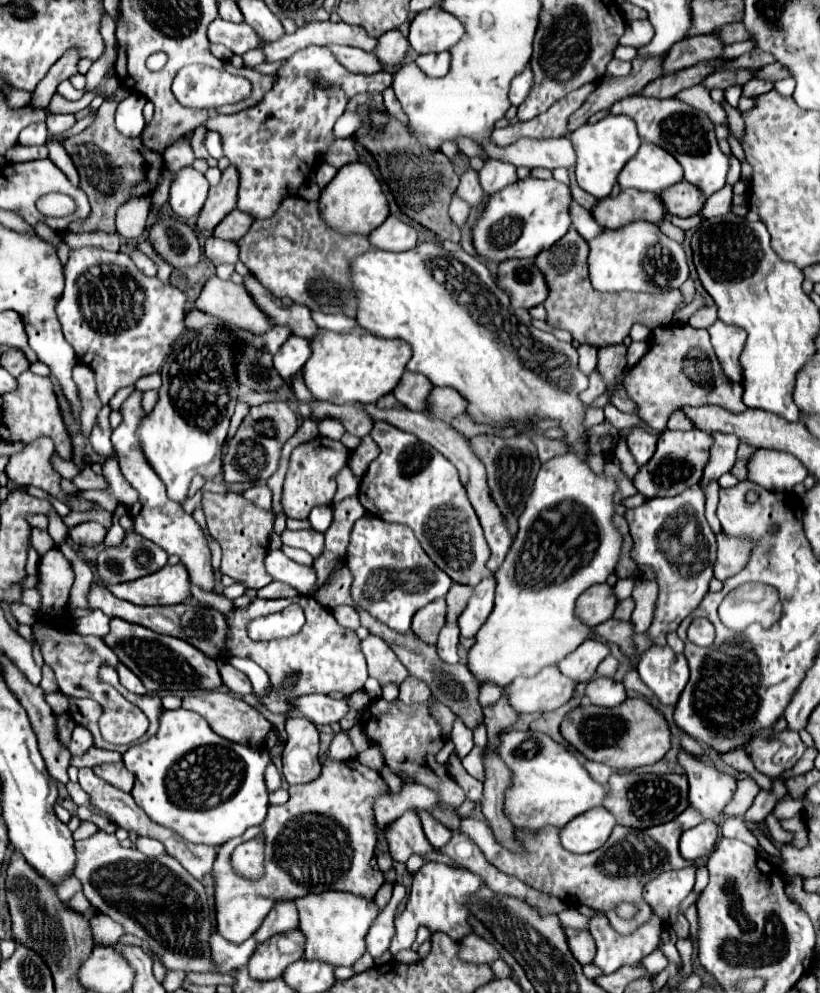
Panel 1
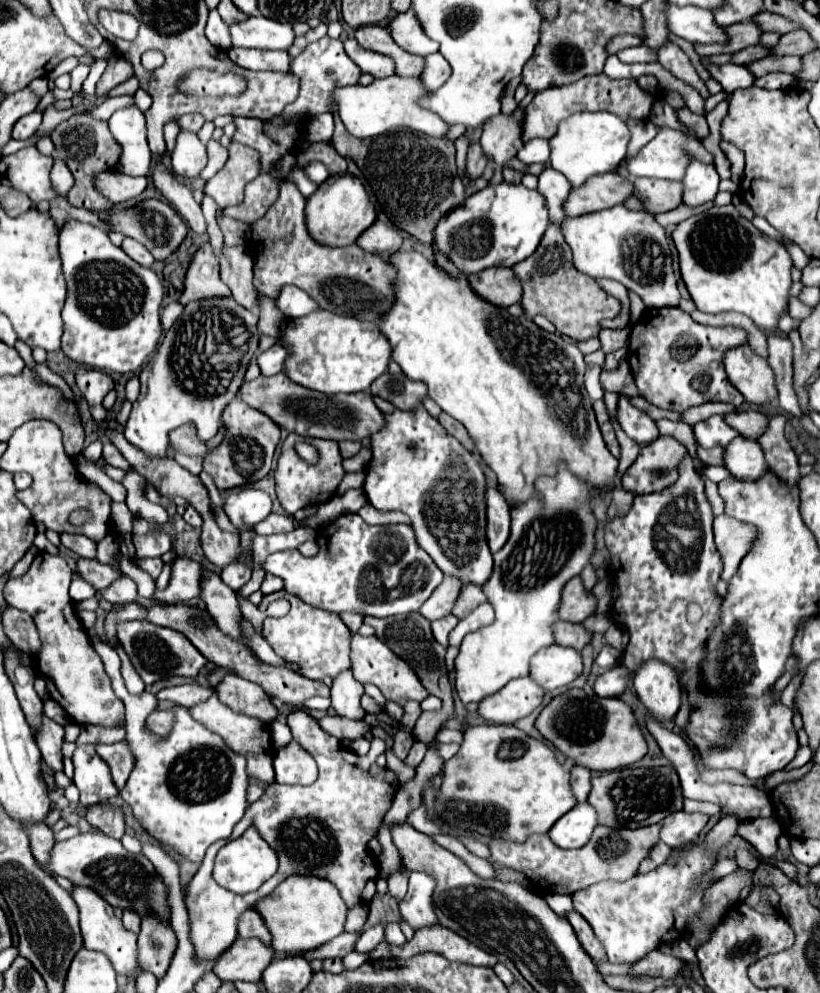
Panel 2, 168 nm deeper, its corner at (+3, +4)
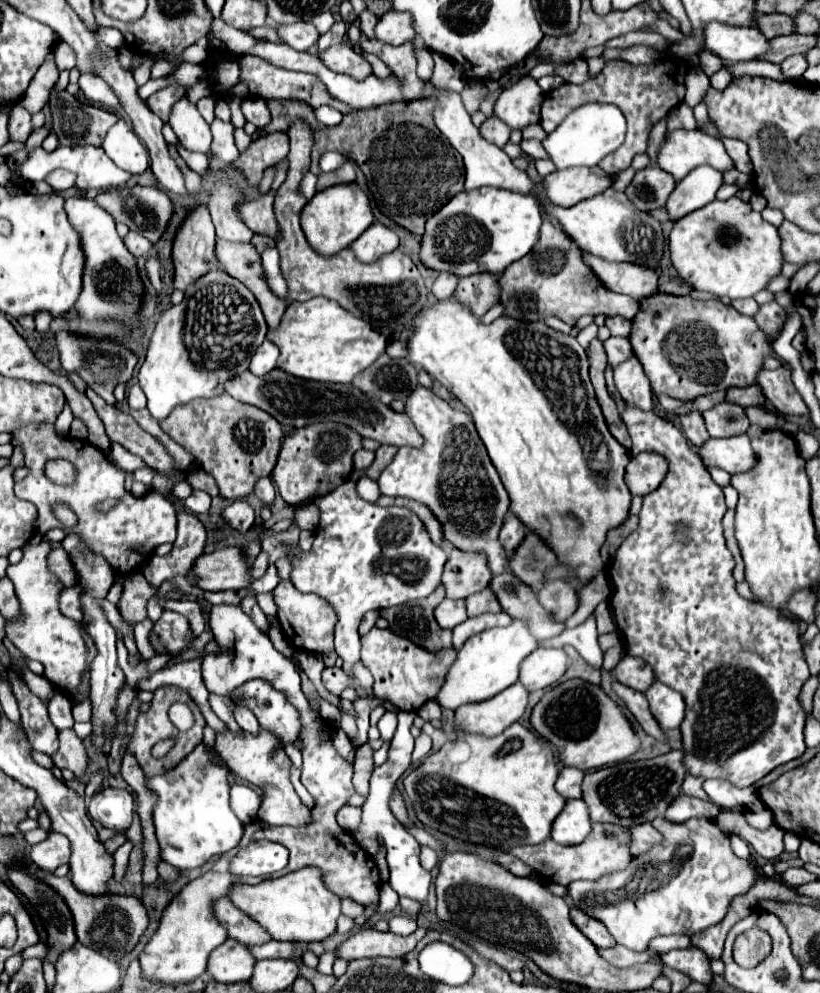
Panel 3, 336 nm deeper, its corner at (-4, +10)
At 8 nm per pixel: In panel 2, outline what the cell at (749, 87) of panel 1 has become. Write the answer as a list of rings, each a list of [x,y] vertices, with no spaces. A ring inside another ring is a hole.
[[[773,72],[773,74],[765,74],[765,76],[757,78],[755,86],[763,86],[765,90],[777,90],[777,88],[789,88],[789,86],[793,86],[793,82],[795,82],[793,74]]]

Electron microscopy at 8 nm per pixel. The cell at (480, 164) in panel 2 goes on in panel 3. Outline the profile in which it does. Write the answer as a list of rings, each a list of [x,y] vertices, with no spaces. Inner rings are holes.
[[[492,116],[486,118],[484,124],[480,126],[480,136],[490,144],[496,144],[498,148],[504,148],[510,138],[510,128],[504,122],[500,122],[496,116]]]

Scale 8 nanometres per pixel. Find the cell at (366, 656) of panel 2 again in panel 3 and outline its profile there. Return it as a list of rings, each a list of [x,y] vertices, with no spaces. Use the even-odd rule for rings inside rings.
[[[372,628],[366,636],[362,636],[362,662],[374,676],[374,696],[390,700],[400,710],[412,712],[432,700],[444,686],[444,674],[448,674],[452,660],[456,660],[454,648],[446,648],[440,654],[430,654],[390,630]]]

